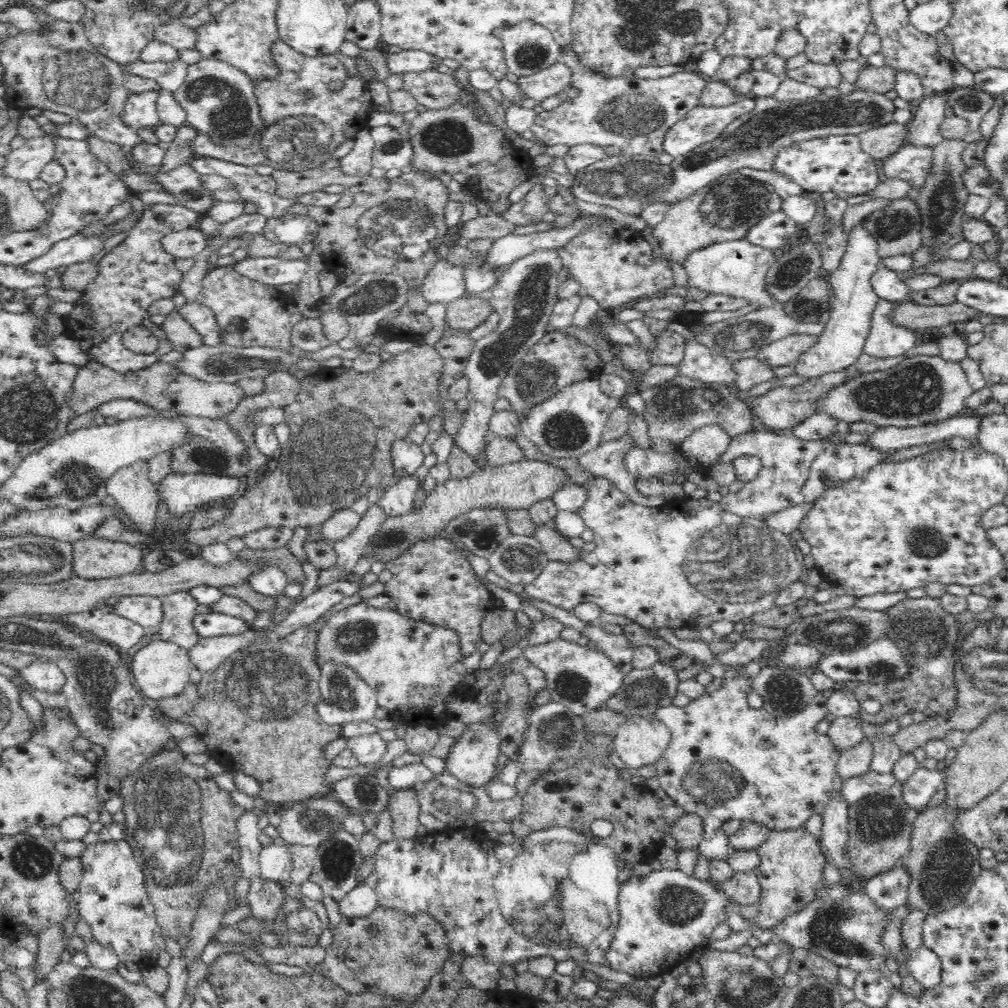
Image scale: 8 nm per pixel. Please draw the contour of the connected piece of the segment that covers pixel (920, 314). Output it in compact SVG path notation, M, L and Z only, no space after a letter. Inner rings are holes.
M910 300L895 303L893 321L914 330L939 329L954 322L979 321L983 317L976 308L954 301L940 306L914 304Z

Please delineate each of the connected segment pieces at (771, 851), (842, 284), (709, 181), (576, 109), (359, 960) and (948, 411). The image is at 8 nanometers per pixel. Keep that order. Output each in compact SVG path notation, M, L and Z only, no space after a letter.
M804 826L793 829L769 829L767 839L755 849L761 862L753 872L762 885L756 924L760 928L774 931L787 916L800 912L809 902L816 899L818 892L826 883L824 879L826 859L818 838L810 834Z
M860 222L850 230L847 250L842 262L838 268L829 273L827 279L832 293L830 320L824 323L824 331L817 341L795 362L794 372L802 380L820 378L831 372L848 368L863 353L865 340L870 332L870 314L879 299L871 283L872 273L881 262L877 246L876 241L864 230L864 222Z
M854 86L854 92L842 92L842 88L839 87L824 87L821 88L817 96L806 98L806 100L782 100L780 102L780 100L776 100L772 96L753 96L753 100L755 100L753 109L730 121L723 128L718 138L695 146L688 154L670 164L674 180L671 181L670 188L664 189L652 200L652 205L677 204L682 200L687 200L691 194L698 192L698 190L708 188L722 176L742 172L743 169L773 170L774 160L777 160L778 154L786 150L786 148L790 148L793 144L805 143L806 140L826 138L826 136L859 135L868 129L890 124L896 109L885 94L864 91L856 86Z
M571 42L559 45L559 49L561 61L572 69L571 86L578 88L580 93L562 102L554 110L536 115L530 129L536 139L546 146L595 144L601 146L608 157L636 155L654 160L665 152L663 140L668 129L699 105L708 81L700 73L686 69L656 78L640 78L635 74L623 77L606 76L601 72L592 72L584 66Z
M379 904L365 917L343 917L332 931L334 942L326 948L325 959L315 969L332 979L347 993L359 993L366 988L375 988L381 993L386 993L389 1002L391 997L410 1000L419 995L427 987L429 980L442 970L442 966L452 954L446 947L444 929L431 914L422 911L408 914Z
M918 354L906 357L900 364L884 371L860 374L858 378L828 392L826 398L816 402L816 408L818 408L818 412L828 412L839 421L843 420L849 424L872 422L877 427L914 428L914 426L926 426L928 422L936 424L936 422L948 420L952 416L963 415L967 412L966 398L973 392L960 362L948 362L940 356Z

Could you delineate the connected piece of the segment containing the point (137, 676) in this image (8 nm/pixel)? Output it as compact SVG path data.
M162 638L151 641L128 660L135 687L142 696L157 702L160 699L182 694L190 683L190 674L194 669L192 663L190 663L188 651L180 648L177 644L166 642Z

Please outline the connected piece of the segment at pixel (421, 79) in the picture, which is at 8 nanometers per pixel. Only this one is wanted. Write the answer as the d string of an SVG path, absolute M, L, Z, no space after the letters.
M428 69L401 76L402 88L409 92L420 106L426 106L428 109L441 109L452 104L461 94L462 88L455 74L440 74L437 70Z

